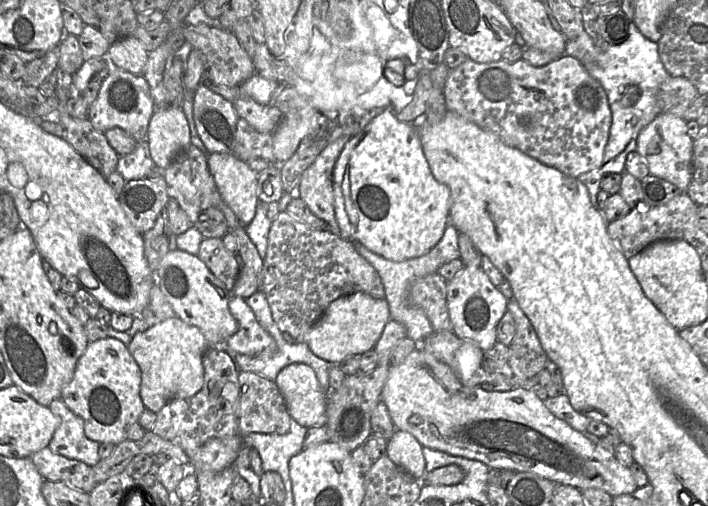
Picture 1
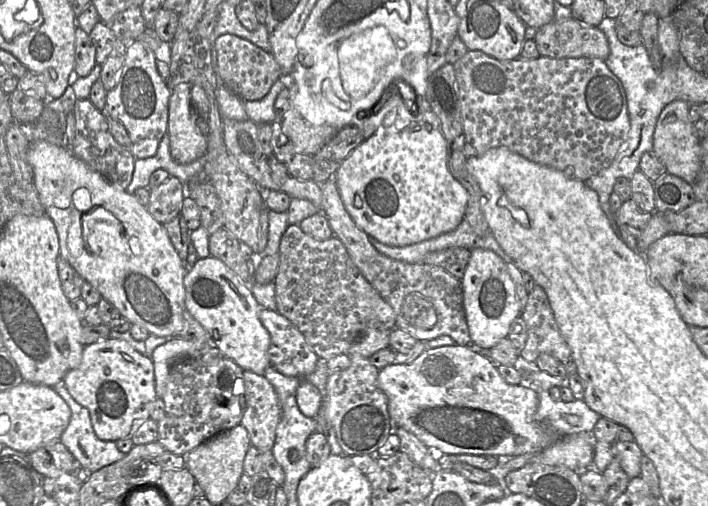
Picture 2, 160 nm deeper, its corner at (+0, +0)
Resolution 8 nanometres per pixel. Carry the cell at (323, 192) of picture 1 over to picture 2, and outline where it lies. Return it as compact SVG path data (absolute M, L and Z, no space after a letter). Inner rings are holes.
M333 177L321 184L323 203L321 210L337 237L345 246L352 262L382 298L391 305L396 328L401 328L417 341L426 341L447 335L459 346L473 343L463 308L461 281L443 268L431 264L406 263L380 253L371 243L369 235L360 229L345 209Z

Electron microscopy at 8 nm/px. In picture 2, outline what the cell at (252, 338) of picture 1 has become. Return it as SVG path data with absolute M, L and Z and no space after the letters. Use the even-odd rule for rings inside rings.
M262 308L259 318L270 334L268 354L271 366L286 376L306 379L314 371L319 357L307 344L303 334L289 319L276 310Z

